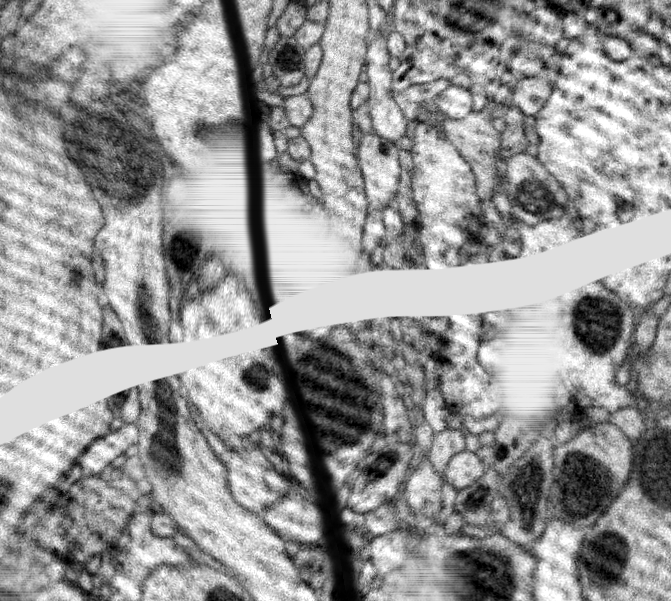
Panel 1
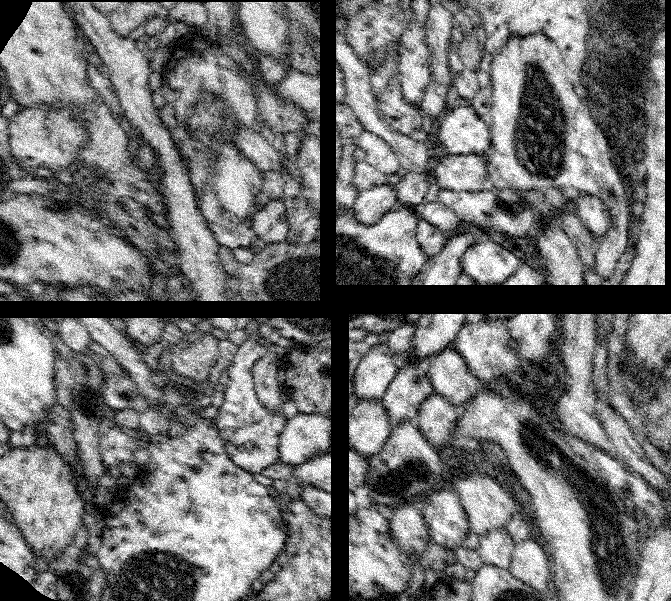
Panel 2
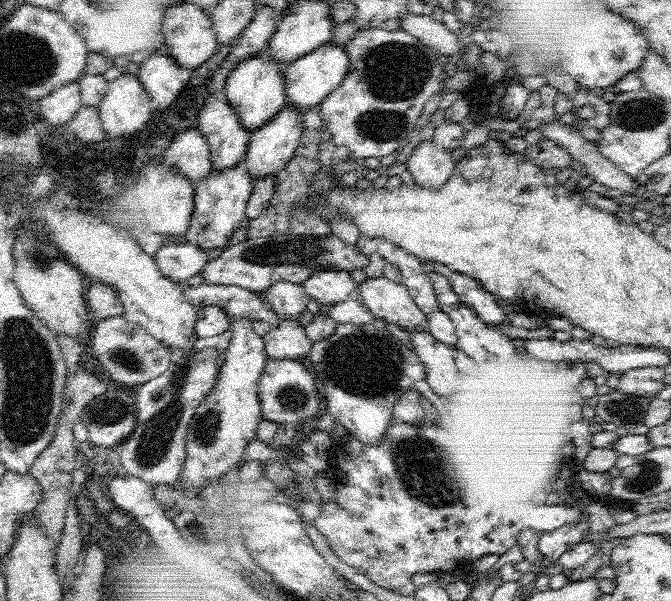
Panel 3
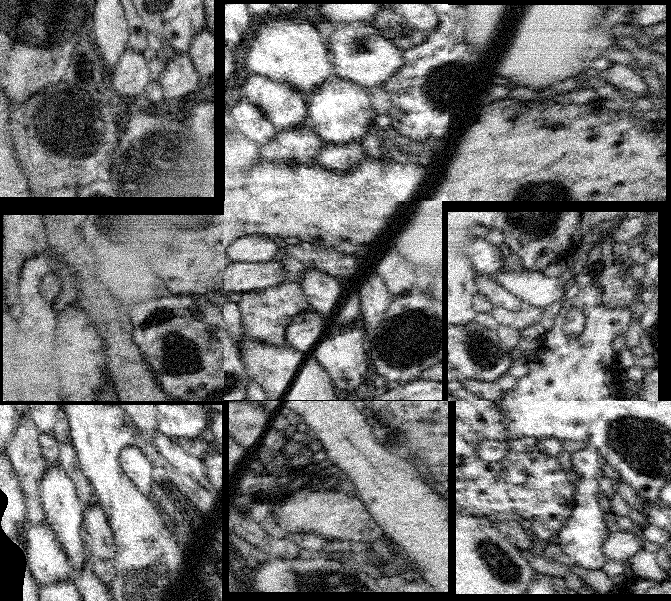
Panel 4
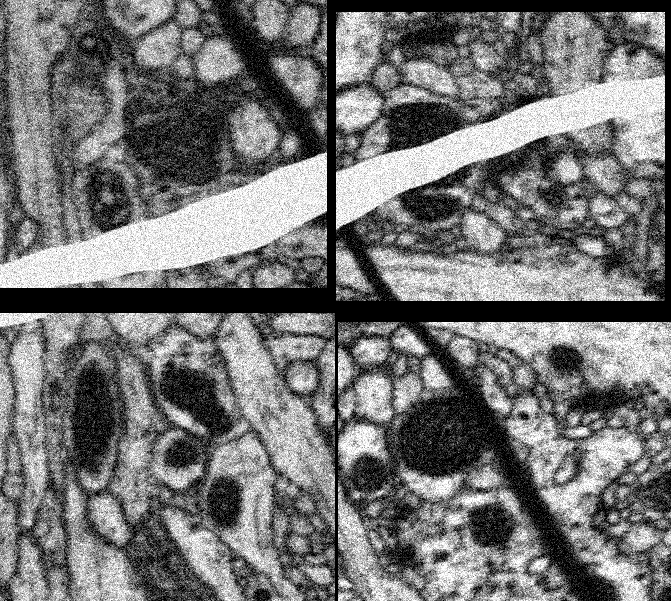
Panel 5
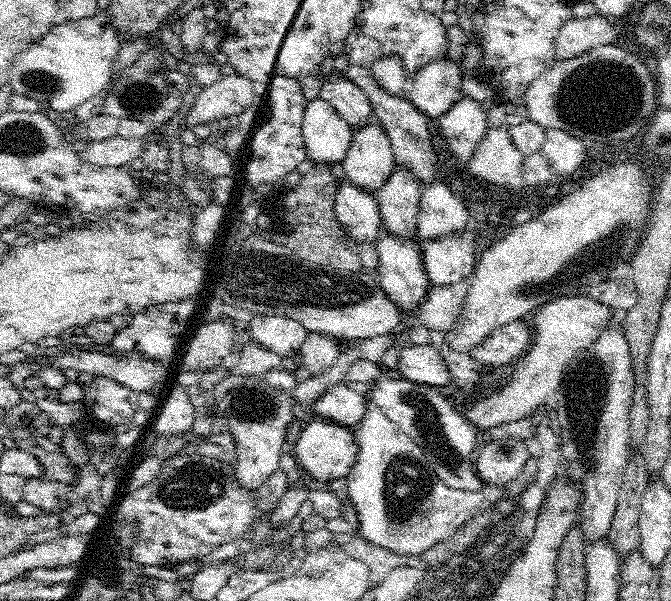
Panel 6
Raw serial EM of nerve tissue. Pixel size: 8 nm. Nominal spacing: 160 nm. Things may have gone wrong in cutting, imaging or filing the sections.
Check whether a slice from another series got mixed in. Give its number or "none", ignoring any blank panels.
1

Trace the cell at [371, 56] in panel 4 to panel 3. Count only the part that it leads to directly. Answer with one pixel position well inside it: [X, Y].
[312, 79]

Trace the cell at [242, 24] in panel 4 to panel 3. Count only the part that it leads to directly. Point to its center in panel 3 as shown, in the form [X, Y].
[189, 39]

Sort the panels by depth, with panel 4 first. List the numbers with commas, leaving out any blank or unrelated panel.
4, 5, 3, 6, 2

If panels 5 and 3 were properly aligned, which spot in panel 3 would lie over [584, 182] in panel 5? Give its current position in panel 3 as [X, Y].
[534, 88]

